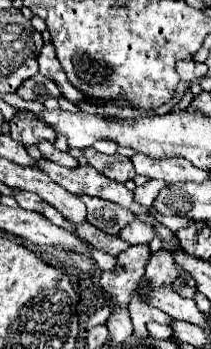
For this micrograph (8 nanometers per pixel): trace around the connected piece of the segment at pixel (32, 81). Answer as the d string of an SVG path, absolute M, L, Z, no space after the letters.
M36 73L34 77L30 77L26 83L22 83L16 91L24 101L40 101L44 103L50 97L60 97L60 89L58 85L54 85L54 81L42 77L40 73Z

